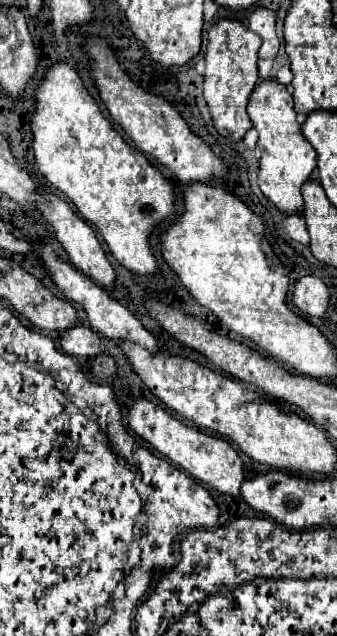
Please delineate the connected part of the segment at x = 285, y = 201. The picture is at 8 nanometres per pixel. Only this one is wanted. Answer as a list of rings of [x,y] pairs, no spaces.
[[[264,80],[262,84],[256,86],[256,90],[250,96],[248,102],[248,116],[254,124],[254,128],[258,130],[260,138],[258,138],[258,148],[262,152],[260,156],[260,172],[258,172],[258,186],[262,190],[262,194],[286,216],[292,214],[300,214],[304,210],[304,200],[302,200],[302,184],[310,180],[314,168],[316,168],[316,150],[310,146],[310,142],[304,138],[302,128],[296,120],[296,112],[294,112],[294,102],[292,102],[292,94],[288,92],[286,86],[278,84],[276,80]]]

